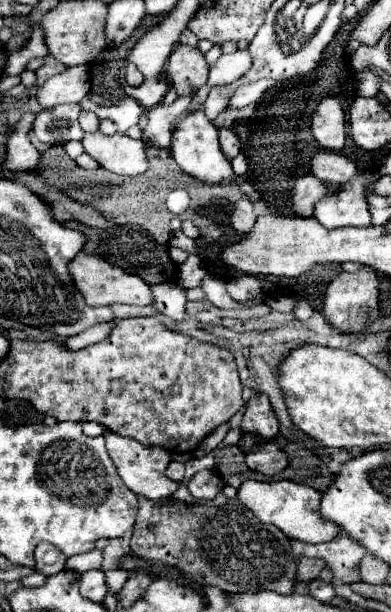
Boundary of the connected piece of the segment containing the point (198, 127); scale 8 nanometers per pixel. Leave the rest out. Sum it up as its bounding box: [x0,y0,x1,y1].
[169,109,261,203]

